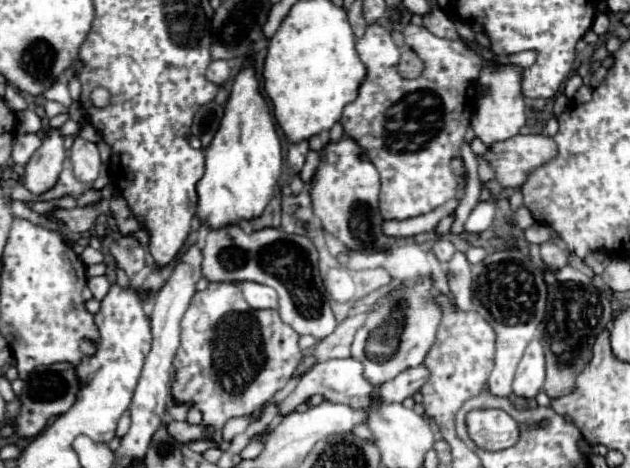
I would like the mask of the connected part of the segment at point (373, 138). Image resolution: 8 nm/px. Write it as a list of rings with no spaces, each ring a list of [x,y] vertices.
[[[371,23],[357,41],[357,53],[369,75],[359,97],[343,111],[345,135],[353,137],[381,175],[381,217],[385,221],[411,219],[433,211],[453,197],[463,197],[451,171],[451,157],[459,155],[469,127],[471,101],[483,57],[463,39],[443,39],[419,25],[405,25],[405,43],[425,63],[421,77],[403,79],[397,73],[397,45],[391,33]]]

